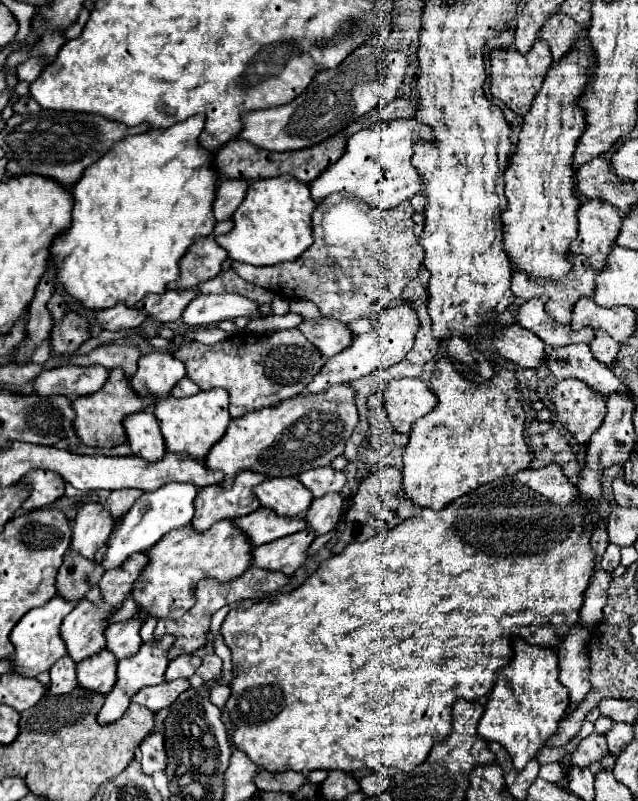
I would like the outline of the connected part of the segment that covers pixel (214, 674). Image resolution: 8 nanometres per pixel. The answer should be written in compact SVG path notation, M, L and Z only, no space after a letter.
M208 652L208 654L202 658L202 664L200 664L200 668L196 670L196 674L198 674L202 680L212 680L212 678L218 678L218 676L220 676L220 670L222 670L222 660L216 656L216 652Z

